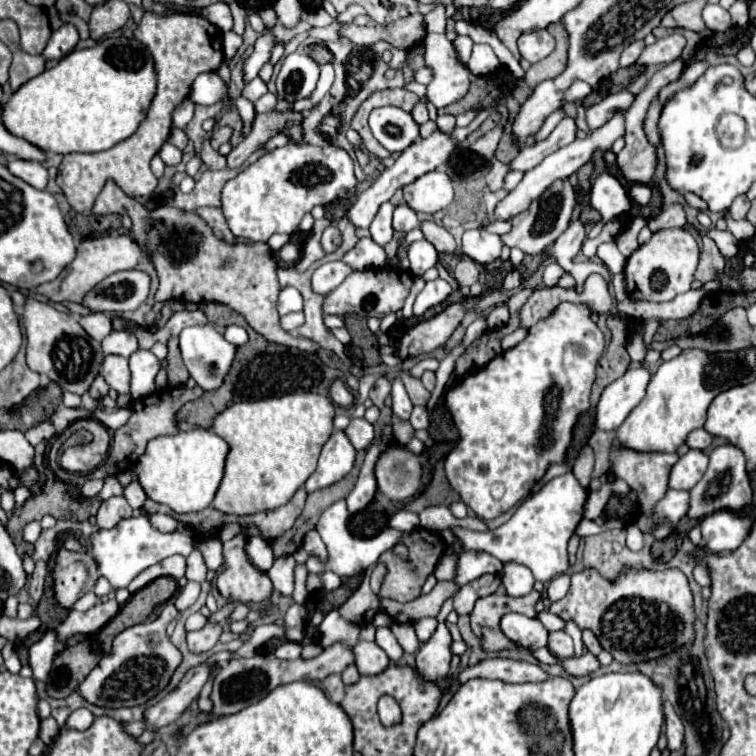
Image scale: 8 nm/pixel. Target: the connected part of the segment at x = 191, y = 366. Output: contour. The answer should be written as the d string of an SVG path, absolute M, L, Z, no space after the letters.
M203 325L203 327L185 327L179 335L179 347L183 353L183 361L187 371L191 373L191 377L197 381L197 385L203 391L215 391L223 385L233 359L237 355L237 345L229 343L223 333L219 333L213 325Z

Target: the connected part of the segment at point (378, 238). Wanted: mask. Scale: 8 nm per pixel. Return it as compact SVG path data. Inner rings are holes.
M383 203L379 213L375 215L371 227L369 227L371 229L371 237L375 239L375 243L385 245L385 243L389 243L389 239L393 239L391 217L393 217L393 205L391 203Z

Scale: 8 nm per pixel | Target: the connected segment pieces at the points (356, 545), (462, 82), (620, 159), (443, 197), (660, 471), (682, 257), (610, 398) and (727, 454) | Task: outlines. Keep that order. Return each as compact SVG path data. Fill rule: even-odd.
M337 501L333 503L329 509L323 511L319 523L317 523L317 531L321 535L321 539L325 541L327 549L329 549L329 565L325 565L325 569L331 569L335 571L337 575L341 577L351 577L351 575L357 575L361 571L365 571L367 567L375 565L379 555L387 549L391 549L401 537L407 537L411 533L407 531L397 531L393 529L393 533L379 533L375 537L367 537L367 539L361 539L361 537L353 537L347 529L347 520L349 518L349 512L345 507L345 501Z
M429 33L425 37L425 65L433 69L433 81L427 85L427 99L443 109L465 97L471 85L471 73L459 63L451 41L445 35Z
M627 125L625 147L617 155L617 165L629 181L651 181L657 169L657 147L647 139L641 125Z
M441 171L425 173L413 185L405 185L403 193L405 193L405 203L413 211L437 213L453 203L451 177Z
M613 445L611 449L611 469L615 471L617 477L621 477L631 487L631 491L637 493L641 511L645 515L653 515L655 505L669 491L669 473L677 461L679 461L677 453L637 453L637 451L621 449L617 445Z
M663 229L631 253L625 265L625 283L631 297L653 297L653 301L671 301L691 289L693 273L699 263L699 245L687 229Z
M637 367L629 369L623 377L605 387L597 405L595 427L603 431L615 431L641 403L649 381L651 373L645 367Z
M731 443L719 445L713 449L709 455L709 469L705 471L703 479L691 489L691 505L689 505L689 517L691 519L701 519L713 511L719 509L731 509L731 511L741 511L751 505L751 485L749 485L749 473L745 467L747 459L743 451Z

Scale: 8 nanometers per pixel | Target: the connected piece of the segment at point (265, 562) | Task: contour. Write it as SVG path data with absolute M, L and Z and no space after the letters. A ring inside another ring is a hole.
M261 537L247 539L247 555L249 555L249 561L253 561L253 565L261 571L269 571L275 563L275 555L273 555L271 545Z

